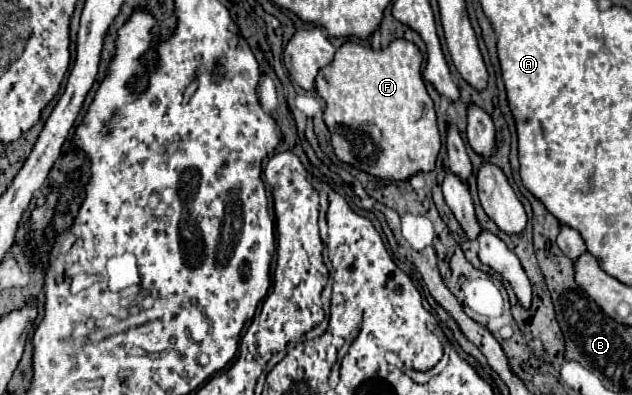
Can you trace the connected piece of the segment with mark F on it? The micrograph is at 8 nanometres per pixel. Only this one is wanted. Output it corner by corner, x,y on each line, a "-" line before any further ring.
395,39
379,51
355,41
345,41
337,49
335,59
317,73
315,89
327,103
323,119
331,131
335,155
341,161
369,175
393,181
405,181
419,171
431,171
435,167
437,153
441,149
441,135
437,129
433,101
421,77
421,63
421,51
407,39

